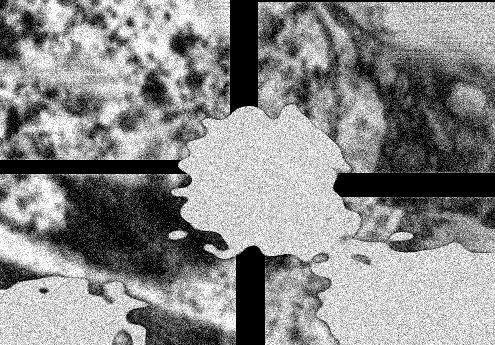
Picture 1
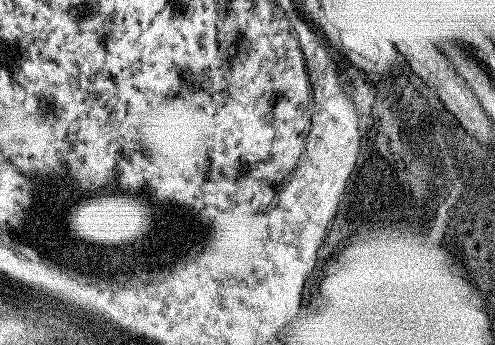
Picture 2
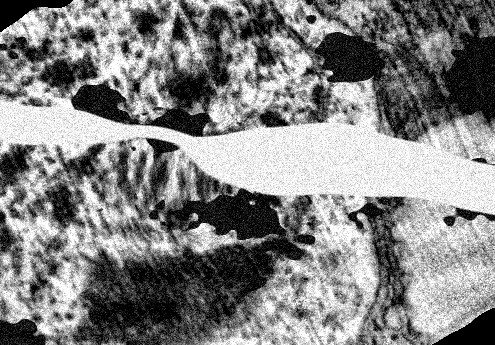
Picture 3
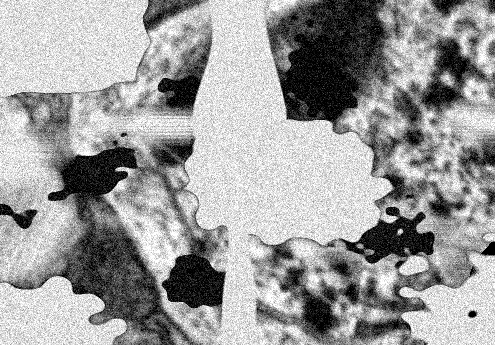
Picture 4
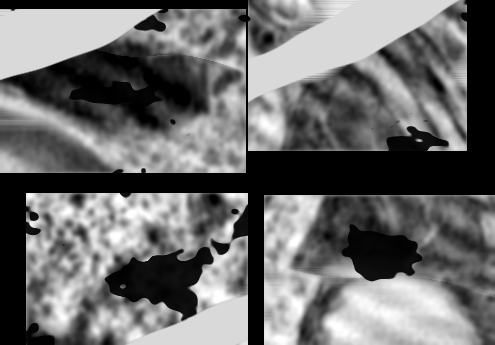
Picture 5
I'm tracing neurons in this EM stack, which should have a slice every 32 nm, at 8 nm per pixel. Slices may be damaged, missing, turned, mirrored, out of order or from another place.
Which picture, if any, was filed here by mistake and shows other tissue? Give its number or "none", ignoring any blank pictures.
none

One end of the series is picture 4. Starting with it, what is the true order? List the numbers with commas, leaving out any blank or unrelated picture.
4, 3, 2, 5, 1

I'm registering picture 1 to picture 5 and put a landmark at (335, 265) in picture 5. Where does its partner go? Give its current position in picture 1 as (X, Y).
(438, 237)

